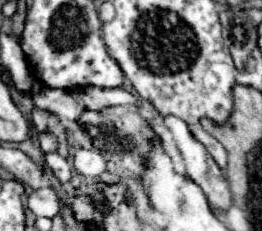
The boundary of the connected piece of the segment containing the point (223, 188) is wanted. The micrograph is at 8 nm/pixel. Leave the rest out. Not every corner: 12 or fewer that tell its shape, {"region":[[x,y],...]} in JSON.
{"region":[[168,115],[188,177],[214,211],[232,205],[216,161],[190,135],[182,119]]}

